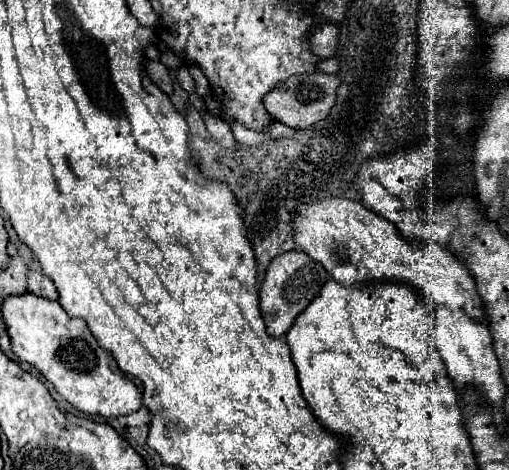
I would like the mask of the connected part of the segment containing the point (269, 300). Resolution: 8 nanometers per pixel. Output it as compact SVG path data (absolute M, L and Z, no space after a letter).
M303 250L283 252L279 254L279 258L271 260L271 266L267 268L265 280L259 290L261 314L265 318L267 332L271 336L283 336L293 326L297 314L301 314L311 304L311 300L319 294L325 282L327 282L327 272L323 270L323 266L319 266Z

